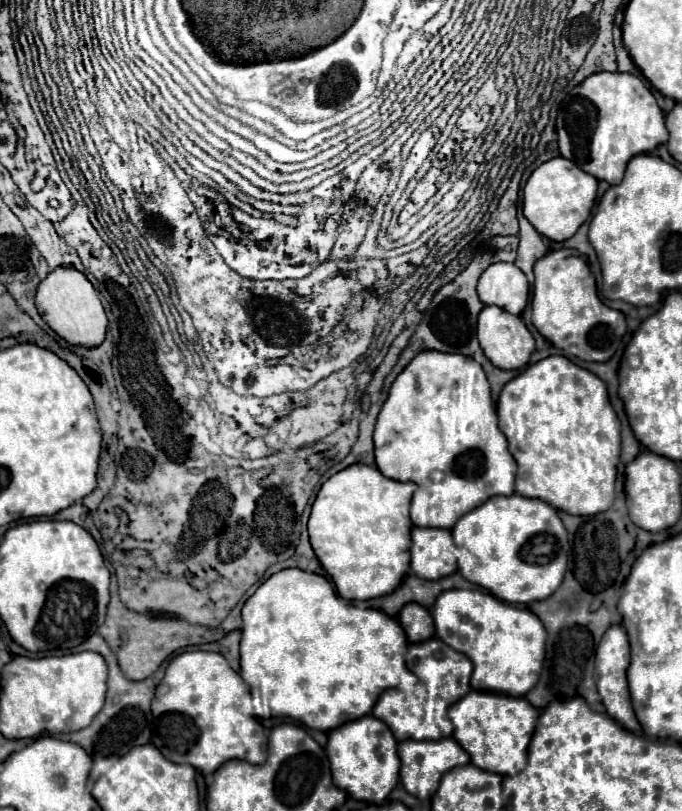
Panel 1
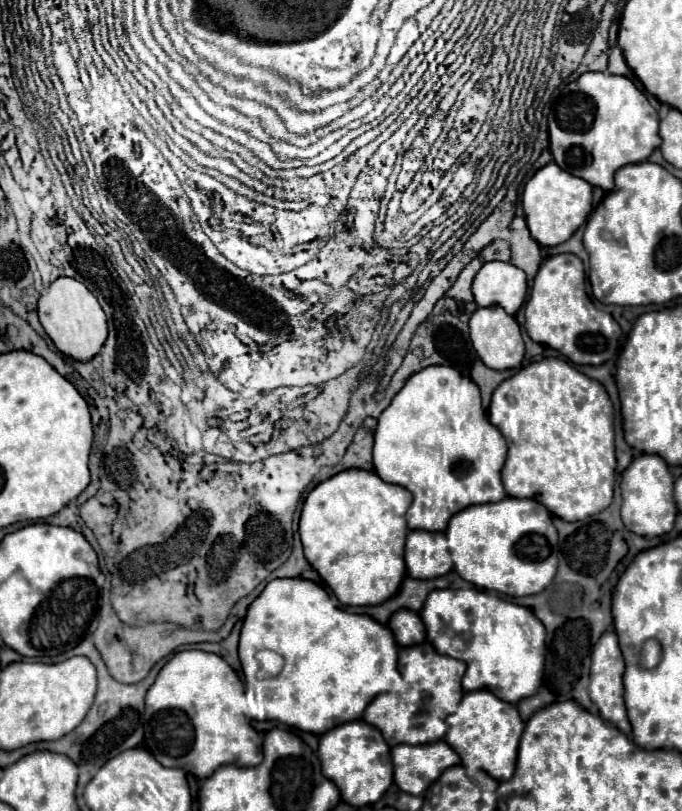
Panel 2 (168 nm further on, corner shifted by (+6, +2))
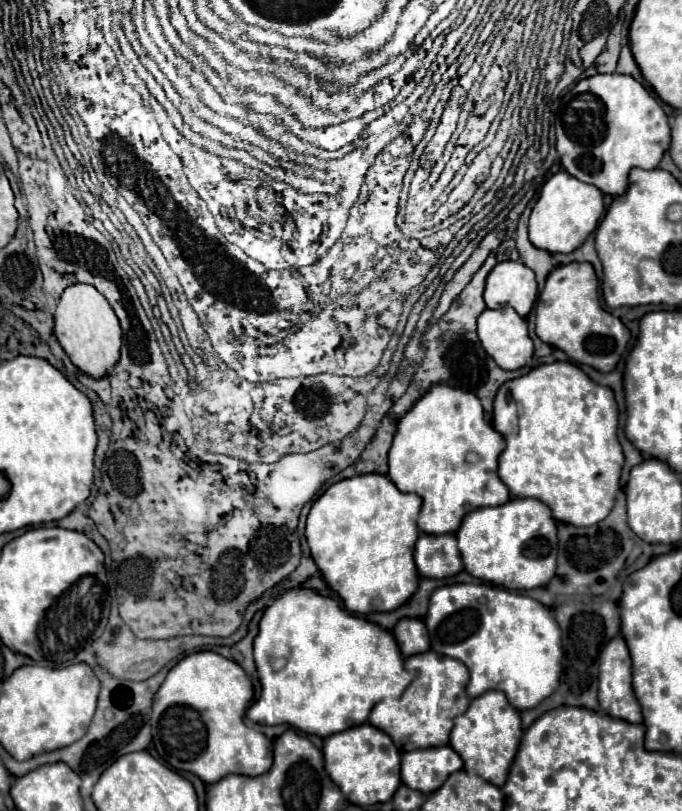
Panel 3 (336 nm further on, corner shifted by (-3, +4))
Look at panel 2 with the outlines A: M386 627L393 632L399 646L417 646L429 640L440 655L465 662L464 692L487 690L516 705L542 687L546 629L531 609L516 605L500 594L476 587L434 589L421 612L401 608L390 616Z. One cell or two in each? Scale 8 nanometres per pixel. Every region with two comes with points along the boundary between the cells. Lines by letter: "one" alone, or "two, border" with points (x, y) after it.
A: two, border (418, 612), (417, 614), (425, 627), (426, 639)

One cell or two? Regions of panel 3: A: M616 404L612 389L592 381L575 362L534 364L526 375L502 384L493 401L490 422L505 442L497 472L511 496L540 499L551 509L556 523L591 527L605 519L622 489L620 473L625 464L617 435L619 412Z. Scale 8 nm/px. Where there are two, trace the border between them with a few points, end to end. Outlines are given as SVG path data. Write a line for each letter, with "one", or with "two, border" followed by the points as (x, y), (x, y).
A: one

